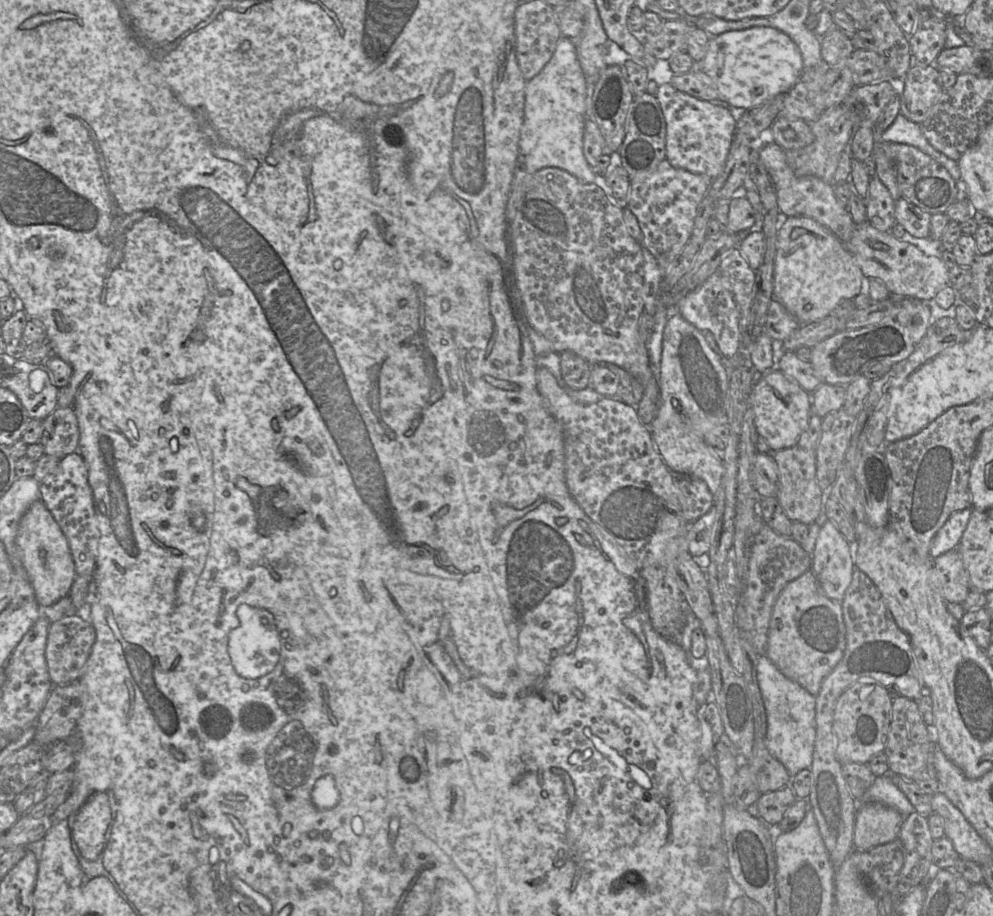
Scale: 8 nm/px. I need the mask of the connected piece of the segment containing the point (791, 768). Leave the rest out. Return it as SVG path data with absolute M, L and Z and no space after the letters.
M766 655L758 657L756 672L766 715L766 748L784 765L792 778L801 770L809 769L812 764L816 737L816 698L797 682L787 678Z

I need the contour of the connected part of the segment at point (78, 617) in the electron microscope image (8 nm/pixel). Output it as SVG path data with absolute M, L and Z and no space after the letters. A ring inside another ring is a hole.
M76 613L75 615L68 615L50 624L45 658L50 680L54 686L65 685L79 680L95 639L95 629L86 614Z

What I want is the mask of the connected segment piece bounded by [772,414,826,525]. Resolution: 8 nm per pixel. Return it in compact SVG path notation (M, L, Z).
M811 414L806 429L796 443L789 448L772 453L779 474L778 491L775 497L792 522L810 525L823 510L826 492L819 487L816 479L816 450L821 436L821 422L821 417Z

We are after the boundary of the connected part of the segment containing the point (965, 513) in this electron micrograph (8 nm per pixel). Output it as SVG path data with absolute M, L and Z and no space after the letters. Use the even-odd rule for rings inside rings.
M972 507L956 511L949 517L931 542L929 549L931 558L937 558L957 548L968 525L971 513Z

